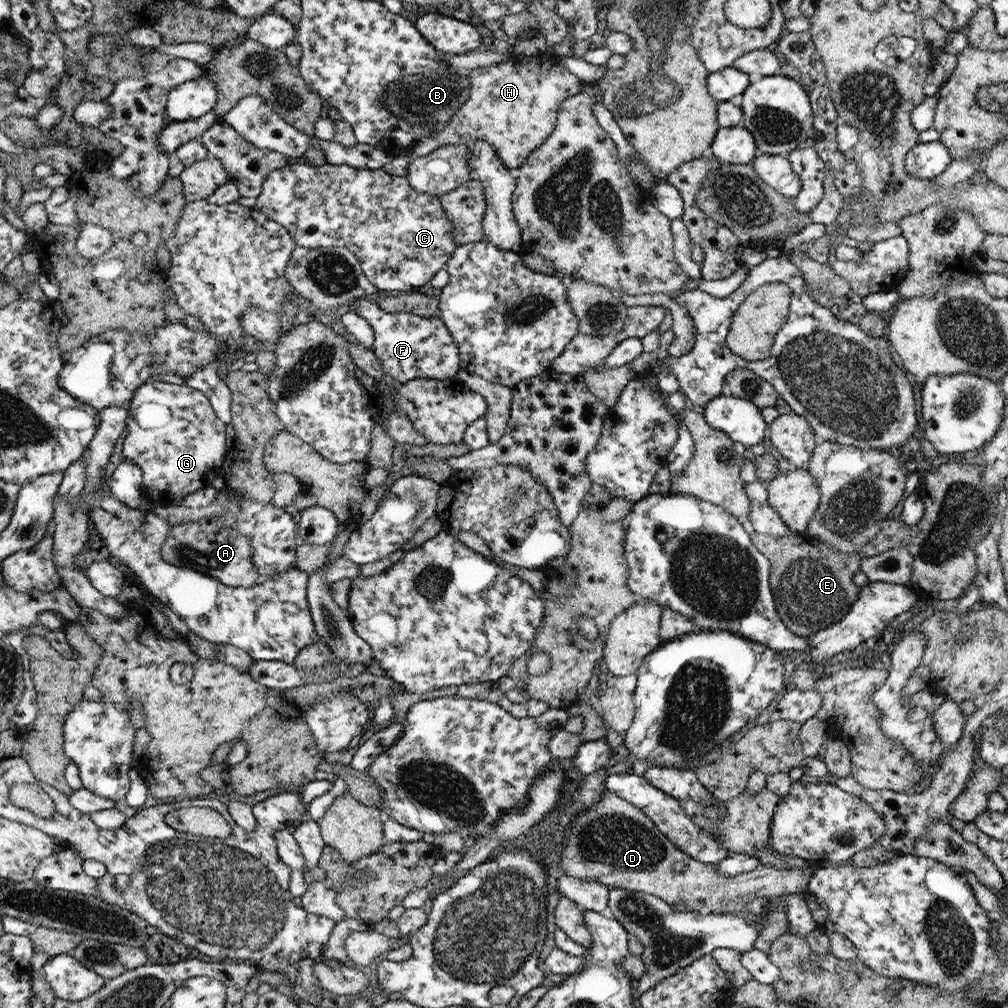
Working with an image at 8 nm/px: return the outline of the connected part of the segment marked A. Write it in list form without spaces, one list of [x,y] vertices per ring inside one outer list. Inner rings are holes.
[[[218,516],[210,520],[203,518],[172,526],[167,541],[161,546],[161,555],[166,562],[210,574],[225,585],[242,588],[250,588],[263,582],[252,554],[254,547],[250,535],[233,528],[228,529]]]

